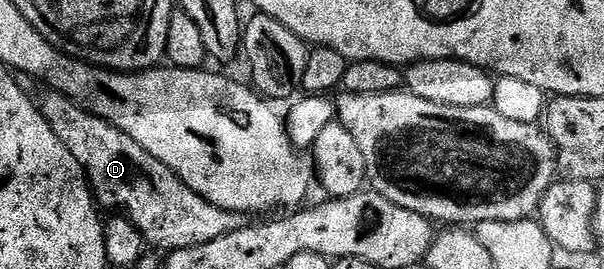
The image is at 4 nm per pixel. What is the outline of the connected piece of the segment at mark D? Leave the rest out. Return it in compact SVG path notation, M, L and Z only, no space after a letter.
M54 89L46 92L45 100L40 100L39 103L41 115L47 121L47 125L55 129L59 141L63 141L67 149L71 149L75 161L79 161L89 186L93 188L96 202L102 208L114 207L117 210L114 212L124 213L141 231L142 237L150 248L162 247L162 252L165 253L187 249L195 245L203 245L207 241L213 241L247 226L246 216L242 212L223 209L207 201L199 193L195 193L195 189L188 187L174 171L167 169L163 161L151 157L151 153L147 153L147 149L143 149L143 145L139 145L135 137L129 137L127 133L123 133L123 129L108 123L103 117L92 115L76 101L69 99L64 92Z

